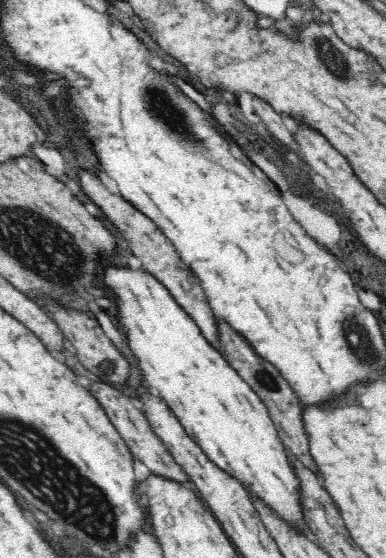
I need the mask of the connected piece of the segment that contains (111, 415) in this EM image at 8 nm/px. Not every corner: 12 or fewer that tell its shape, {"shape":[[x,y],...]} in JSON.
{"shape":[[91,382],[131,454],[154,474],[188,475],[144,413],[112,384]]}

